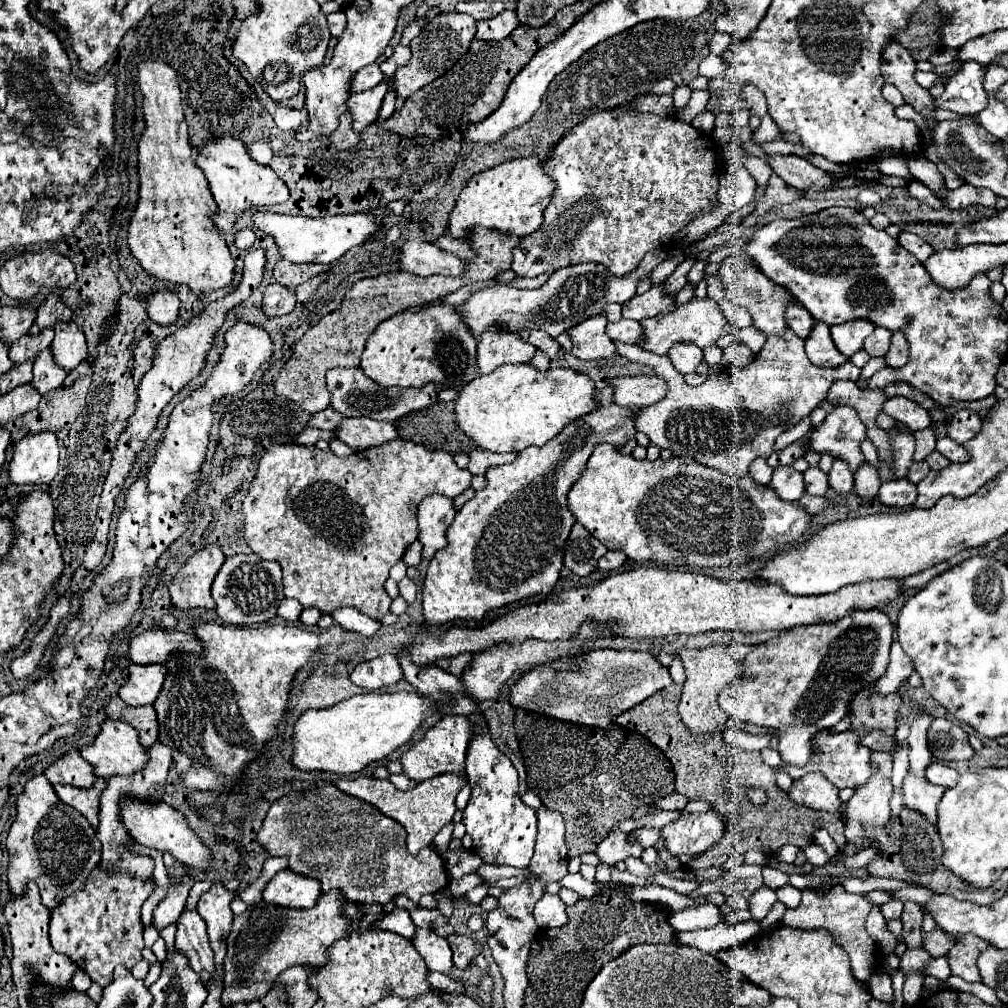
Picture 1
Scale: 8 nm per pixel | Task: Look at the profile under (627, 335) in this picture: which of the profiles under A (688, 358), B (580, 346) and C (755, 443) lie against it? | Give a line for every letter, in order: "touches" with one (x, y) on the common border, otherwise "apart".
A: apart
B: touches (606, 332)
C: touches (626, 342)

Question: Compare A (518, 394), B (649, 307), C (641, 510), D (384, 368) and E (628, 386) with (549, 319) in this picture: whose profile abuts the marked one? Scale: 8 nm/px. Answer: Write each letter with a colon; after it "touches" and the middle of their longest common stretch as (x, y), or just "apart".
A: apart
B: touches (628, 300)
C: apart
D: touches (464, 323)
E: apart

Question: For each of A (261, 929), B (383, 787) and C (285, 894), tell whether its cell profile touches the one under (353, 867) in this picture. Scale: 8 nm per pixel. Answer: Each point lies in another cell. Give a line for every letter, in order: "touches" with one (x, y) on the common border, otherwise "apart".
A: touches (338, 891)
B: touches (384, 815)
C: touches (306, 877)

